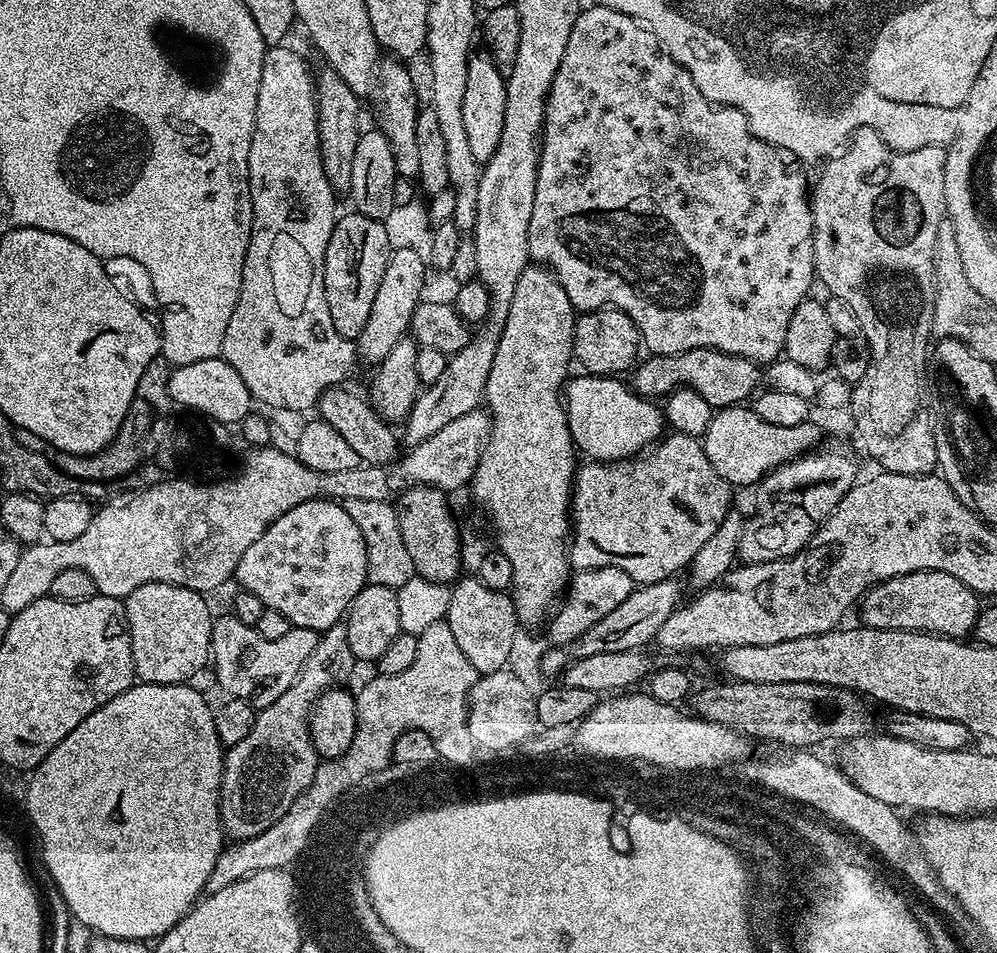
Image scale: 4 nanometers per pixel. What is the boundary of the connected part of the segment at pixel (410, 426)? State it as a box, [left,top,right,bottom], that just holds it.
[402,18,575,445]

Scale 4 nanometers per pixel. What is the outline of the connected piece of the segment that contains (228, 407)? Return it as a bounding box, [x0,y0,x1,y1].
[169,356,254,426]

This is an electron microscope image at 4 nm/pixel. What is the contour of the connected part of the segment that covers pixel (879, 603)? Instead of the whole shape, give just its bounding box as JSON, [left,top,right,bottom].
[862,572,977,638]

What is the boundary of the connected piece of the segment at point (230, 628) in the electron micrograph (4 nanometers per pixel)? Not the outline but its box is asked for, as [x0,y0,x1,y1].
[211,612,319,710]

